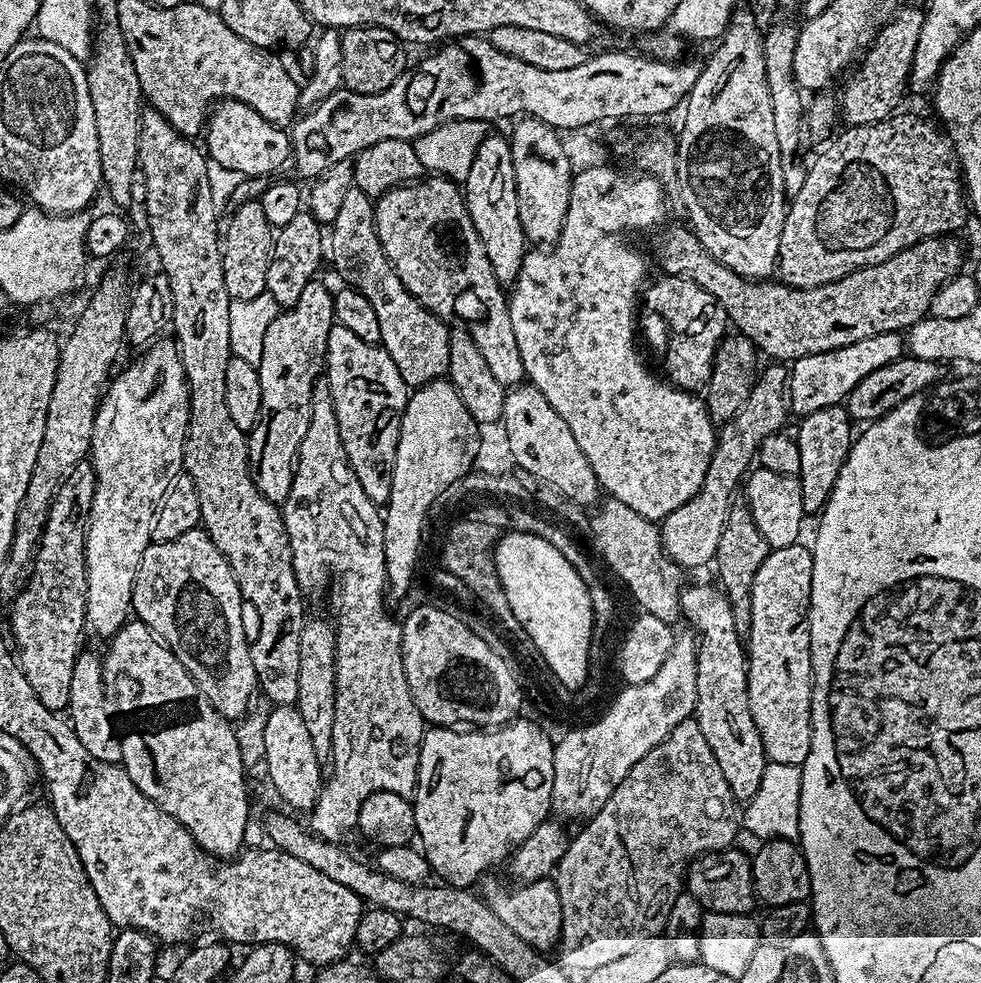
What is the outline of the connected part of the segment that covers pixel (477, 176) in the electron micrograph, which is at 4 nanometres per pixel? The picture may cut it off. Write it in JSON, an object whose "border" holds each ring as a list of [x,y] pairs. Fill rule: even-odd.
{"border":[[[485,135],[481,139],[470,174],[466,174],[462,182],[462,191],[470,222],[474,222],[478,238],[482,238],[482,247],[486,250],[486,258],[490,258],[490,266],[494,266],[494,278],[498,278],[502,286],[515,284],[522,270],[526,239],[518,218],[512,145],[505,135]]]}

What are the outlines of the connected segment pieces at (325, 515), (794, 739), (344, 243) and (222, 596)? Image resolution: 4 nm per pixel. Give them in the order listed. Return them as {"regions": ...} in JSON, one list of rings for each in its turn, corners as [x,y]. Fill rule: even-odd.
{"regions":[[[[317,382],[312,391],[310,426],[306,426],[306,438],[302,438],[302,446],[296,455],[296,473],[282,511],[286,534],[290,538],[294,574],[301,592],[320,592],[333,580],[332,604],[340,608],[340,613],[334,616],[336,697],[332,767],[323,781],[320,797],[307,813],[306,824],[323,840],[344,842],[348,834],[357,829],[360,806],[372,792],[392,791],[407,798],[415,793],[426,721],[418,706],[414,706],[410,694],[402,662],[401,621],[388,613],[388,604],[384,601],[388,586],[384,517],[377,504],[366,498],[366,490],[362,490],[362,482],[358,482],[358,474],[354,474],[346,458],[342,434],[338,430],[338,414],[334,414],[334,402],[327,383]]],[[[797,542],[773,548],[758,567],[750,594],[750,630],[746,639],[750,714],[762,738],[764,755],[774,763],[803,765],[812,737],[812,655],[808,607],[812,605],[812,549]]],[[[355,186],[343,199],[336,221],[330,228],[330,260],[343,283],[356,288],[374,306],[378,318],[380,344],[394,358],[398,374],[405,384],[419,386],[441,379],[450,362],[450,328],[441,317],[434,315],[398,278],[396,269],[386,258],[376,233],[376,210],[373,197]]],[[[203,527],[190,530],[186,534],[182,534],[182,538],[174,538],[170,542],[153,542],[142,554],[142,562],[138,566],[138,574],[136,575],[136,585],[132,591],[132,612],[135,619],[147,626],[147,628],[160,637],[167,644],[169,650],[178,658],[178,662],[182,662],[185,670],[194,678],[196,685],[202,690],[202,694],[214,706],[214,710],[218,710],[218,714],[222,714],[226,719],[236,722],[239,716],[244,716],[248,712],[248,707],[252,704],[252,699],[258,696],[258,685],[256,683],[256,671],[254,670],[254,662],[252,661],[252,649],[250,647],[250,632],[244,629],[244,612],[246,613],[246,605],[244,598],[240,594],[240,587],[234,578],[234,574],[230,570],[230,566],[226,562],[224,555],[218,550],[218,546],[214,546],[214,542]]]]}

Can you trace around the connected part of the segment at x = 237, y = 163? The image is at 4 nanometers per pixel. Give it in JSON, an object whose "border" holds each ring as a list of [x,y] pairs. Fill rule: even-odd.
{"border":[[[237,100],[217,101],[204,130],[209,159],[244,178],[262,178],[280,169],[291,159],[291,137],[277,124],[263,118],[256,110]]]}

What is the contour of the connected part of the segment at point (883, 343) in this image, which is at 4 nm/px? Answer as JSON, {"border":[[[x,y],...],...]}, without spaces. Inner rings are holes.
{"border":[[[899,332],[874,334],[874,338],[862,338],[862,342],[854,342],[850,346],[842,346],[833,352],[810,354],[791,361],[788,373],[788,406],[797,417],[803,418],[814,414],[814,410],[822,410],[826,406],[843,405],[848,399],[850,390],[866,378],[866,374],[886,366],[886,362],[894,362],[905,355],[906,340]]]}

